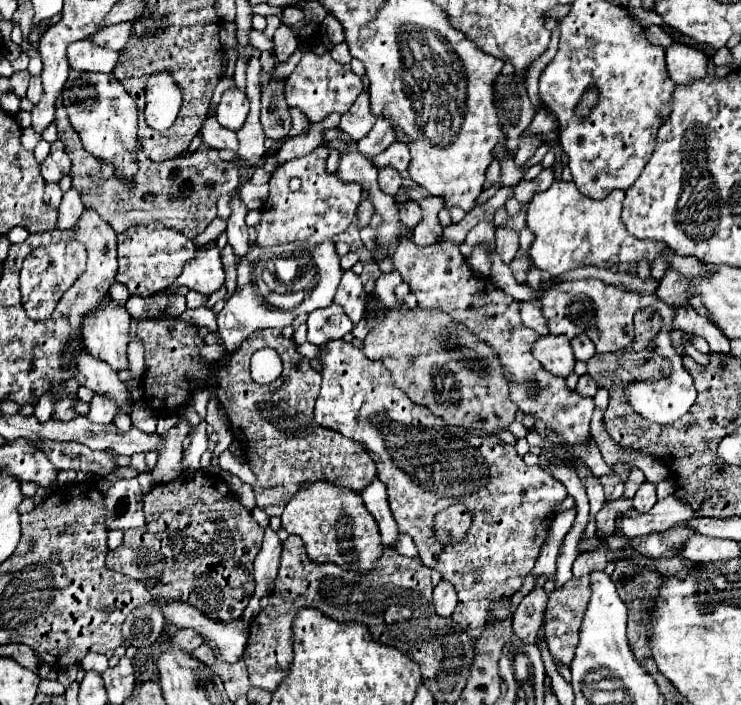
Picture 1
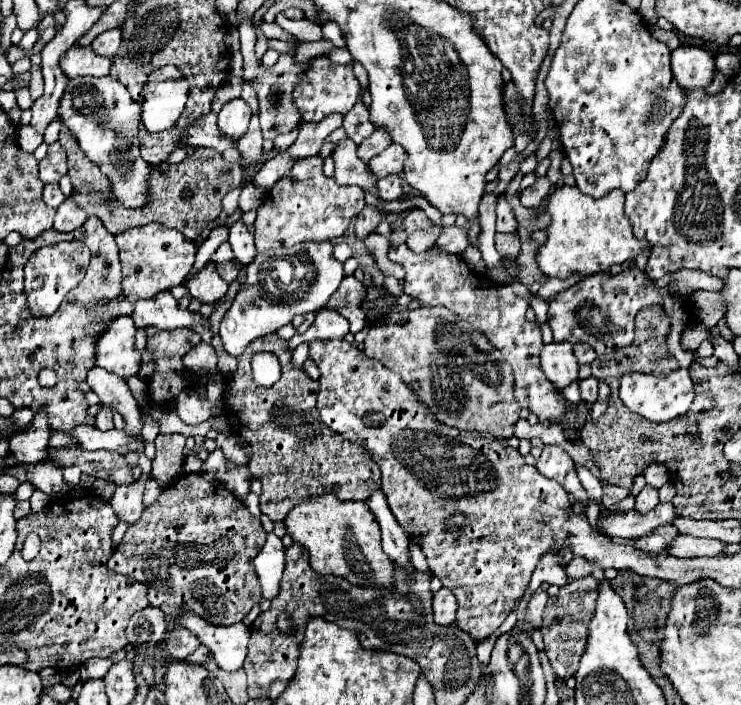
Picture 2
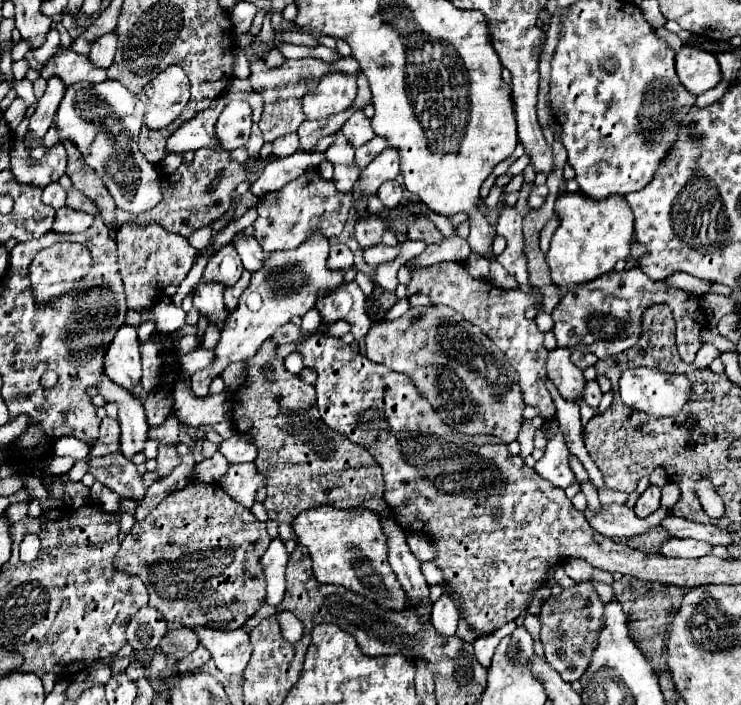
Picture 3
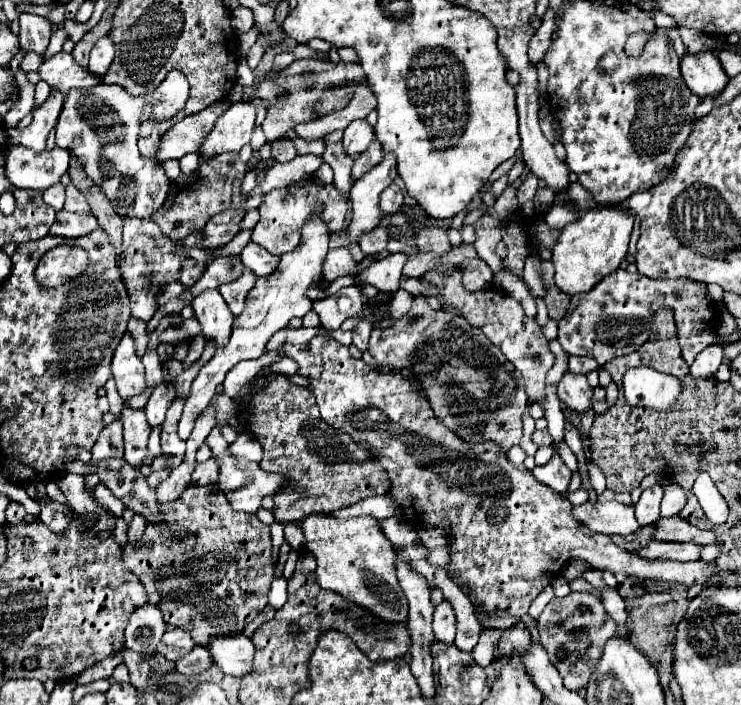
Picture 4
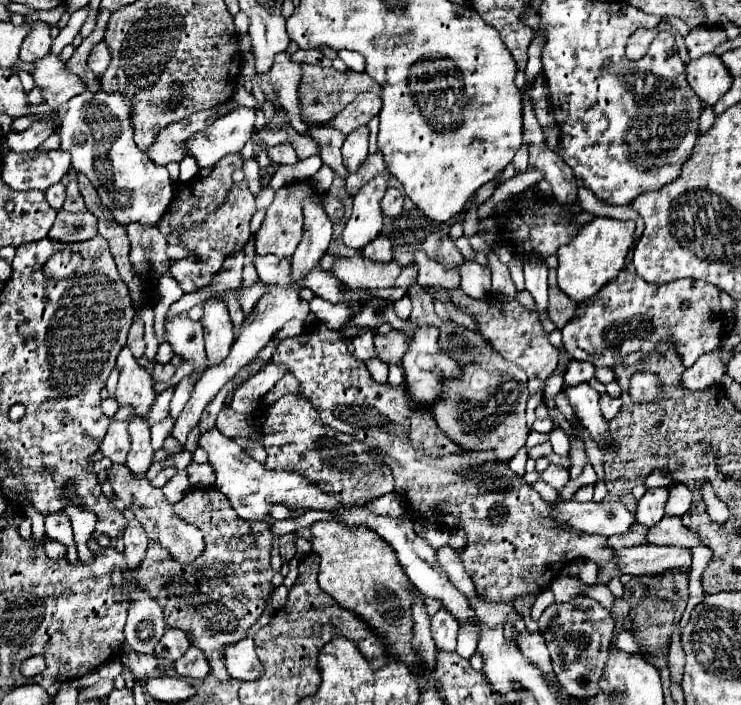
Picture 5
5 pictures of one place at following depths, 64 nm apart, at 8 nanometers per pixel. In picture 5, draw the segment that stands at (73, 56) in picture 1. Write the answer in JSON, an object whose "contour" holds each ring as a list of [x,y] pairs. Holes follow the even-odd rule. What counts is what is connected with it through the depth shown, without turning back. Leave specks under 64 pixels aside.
{"contour":[[[48,54],[38,60],[32,76],[36,86],[42,90],[44,100],[52,108],[68,102],[72,96],[86,90],[86,80],[82,80],[74,72],[68,72],[66,62],[62,62],[56,54]]]}

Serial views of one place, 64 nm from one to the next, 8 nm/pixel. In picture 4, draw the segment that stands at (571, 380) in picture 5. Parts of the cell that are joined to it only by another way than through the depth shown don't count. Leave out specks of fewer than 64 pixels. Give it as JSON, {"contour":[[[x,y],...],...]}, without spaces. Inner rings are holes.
{"contour":[[[570,356],[568,366],[570,366],[570,372],[582,372],[582,374],[586,374],[590,370],[596,370],[598,362],[592,356]]]}

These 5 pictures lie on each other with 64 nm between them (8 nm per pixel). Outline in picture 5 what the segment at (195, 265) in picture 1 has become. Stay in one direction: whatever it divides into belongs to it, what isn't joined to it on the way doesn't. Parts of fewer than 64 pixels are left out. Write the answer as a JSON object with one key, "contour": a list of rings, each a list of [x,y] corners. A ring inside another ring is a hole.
{"contour":[[[210,296],[204,306],[204,316],[202,316],[202,326],[204,326],[204,342],[206,342],[206,354],[210,364],[224,360],[228,356],[228,350],[234,340],[234,324],[230,320],[228,308],[224,300],[218,296]]]}

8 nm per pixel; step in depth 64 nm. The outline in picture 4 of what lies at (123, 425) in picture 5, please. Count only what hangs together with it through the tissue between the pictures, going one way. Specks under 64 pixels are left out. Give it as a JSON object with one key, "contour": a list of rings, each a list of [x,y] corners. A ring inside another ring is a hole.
{"contour":[[[114,420],[114,422],[106,424],[104,430],[100,432],[100,438],[92,448],[92,460],[87,464],[96,464],[98,460],[104,460],[104,458],[110,458],[110,456],[122,458],[122,452],[124,452],[124,446],[122,446],[122,424],[120,424],[120,420]]]}

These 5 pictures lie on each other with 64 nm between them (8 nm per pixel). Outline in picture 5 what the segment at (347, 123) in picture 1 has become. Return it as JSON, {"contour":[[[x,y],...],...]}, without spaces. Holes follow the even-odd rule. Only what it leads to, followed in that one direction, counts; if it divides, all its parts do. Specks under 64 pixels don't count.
{"contour":[[[368,126],[356,128],[346,136],[346,142],[342,146],[342,156],[350,172],[354,172],[356,166],[364,162],[364,158],[368,156]]]}

